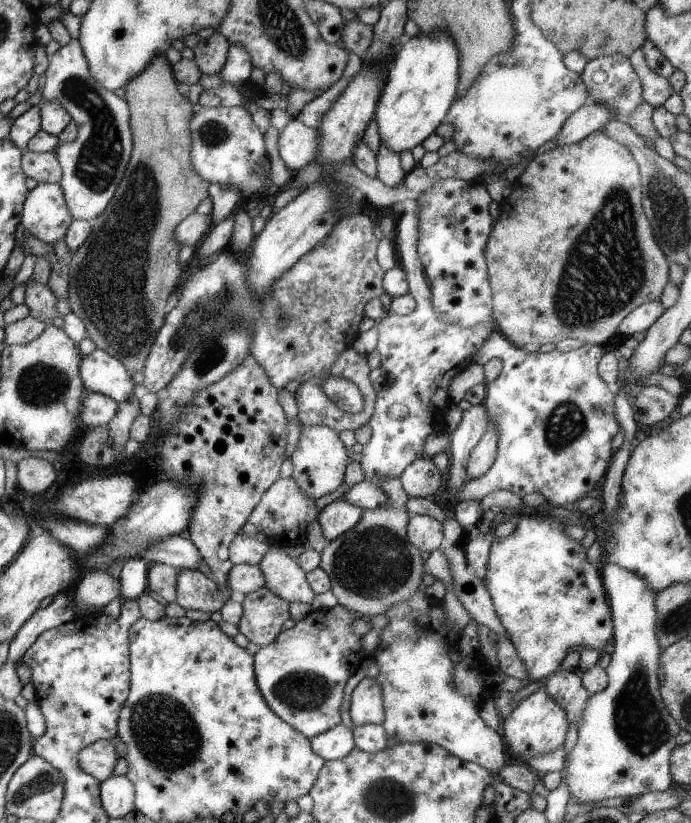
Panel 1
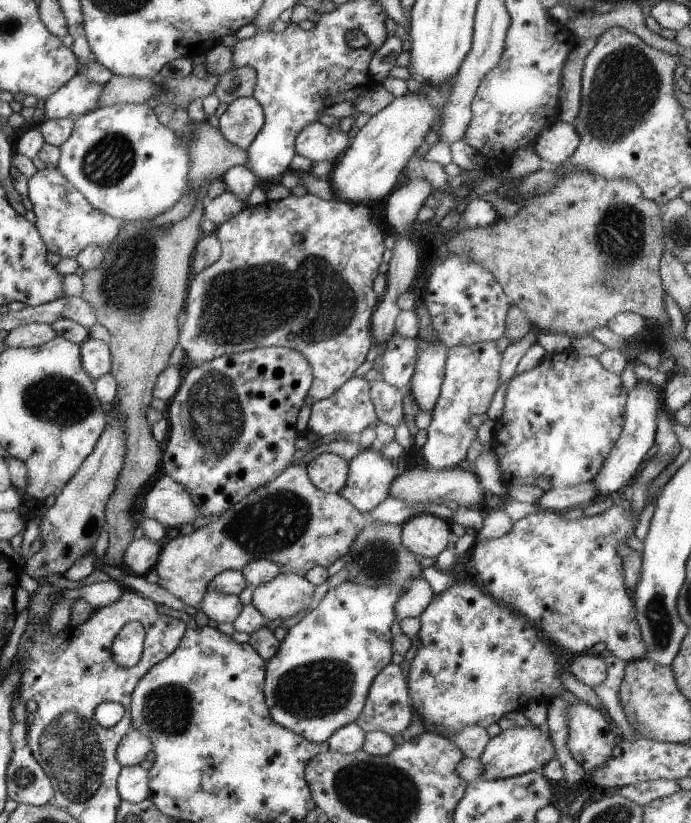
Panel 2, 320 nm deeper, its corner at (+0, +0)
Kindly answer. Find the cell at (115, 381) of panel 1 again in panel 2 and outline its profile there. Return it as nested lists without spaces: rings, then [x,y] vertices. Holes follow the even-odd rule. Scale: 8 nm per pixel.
[[[87,337],[78,347],[80,363],[92,381],[109,372],[111,355],[107,342]]]

